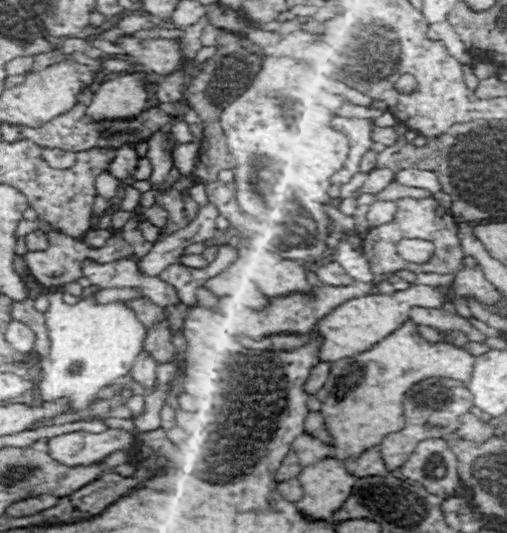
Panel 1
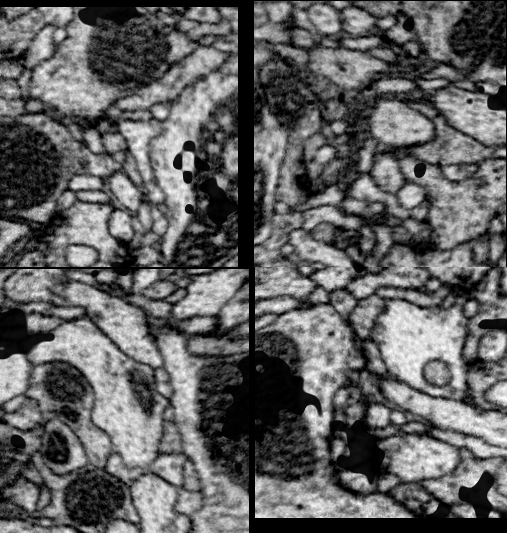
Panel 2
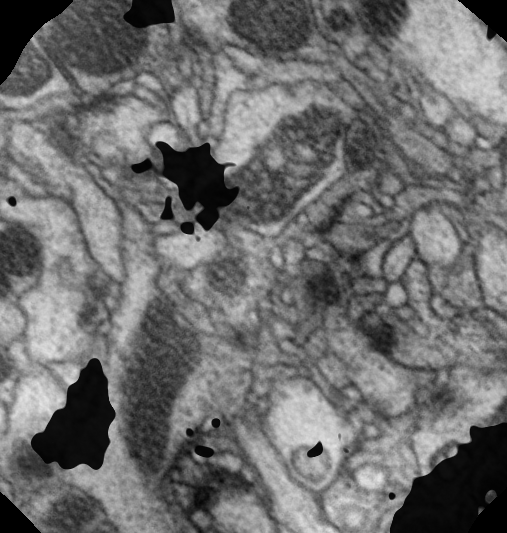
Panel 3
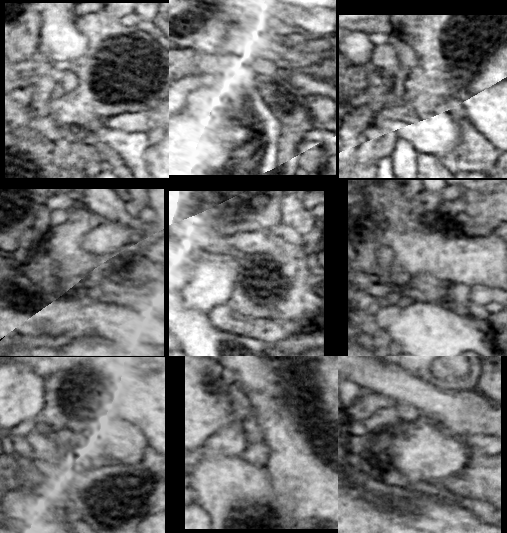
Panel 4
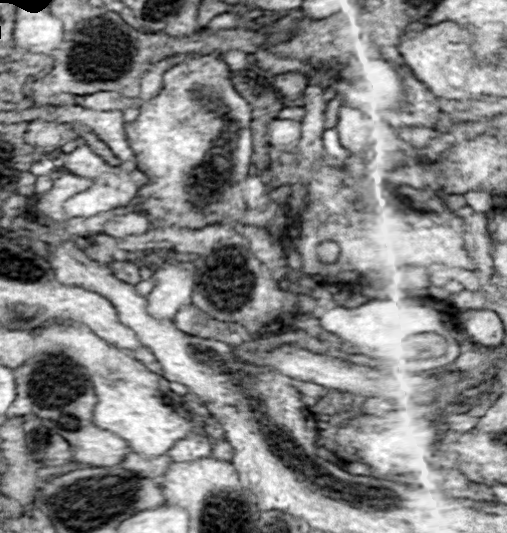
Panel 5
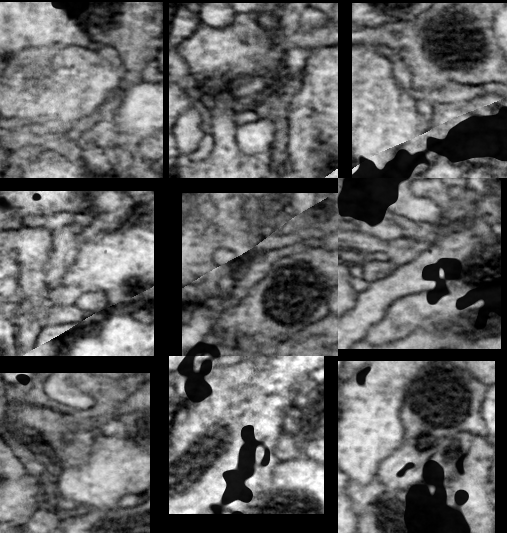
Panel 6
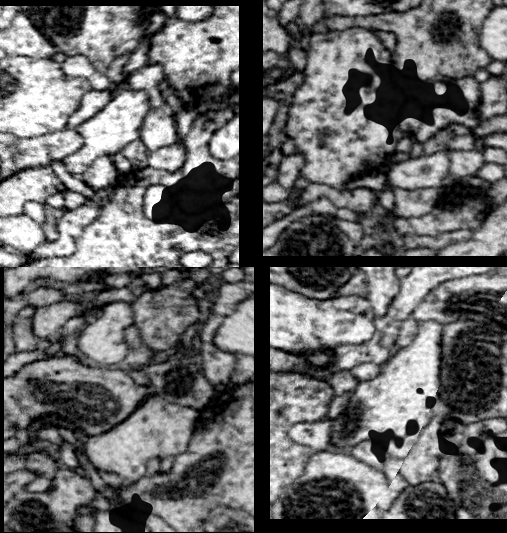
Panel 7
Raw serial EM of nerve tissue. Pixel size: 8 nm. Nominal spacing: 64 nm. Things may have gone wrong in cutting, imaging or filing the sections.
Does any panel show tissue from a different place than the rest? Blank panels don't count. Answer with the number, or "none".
none

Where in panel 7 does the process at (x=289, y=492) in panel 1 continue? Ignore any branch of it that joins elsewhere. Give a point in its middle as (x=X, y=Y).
(x=314, y=436)

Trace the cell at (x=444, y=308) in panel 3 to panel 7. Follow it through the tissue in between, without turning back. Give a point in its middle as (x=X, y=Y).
(x=102, y=174)

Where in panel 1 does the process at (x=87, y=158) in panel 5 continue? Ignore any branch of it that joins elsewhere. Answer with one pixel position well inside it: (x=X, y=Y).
(x=378, y=179)

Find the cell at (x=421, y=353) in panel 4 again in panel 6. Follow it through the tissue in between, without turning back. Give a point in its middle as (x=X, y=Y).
(x=122, y=339)

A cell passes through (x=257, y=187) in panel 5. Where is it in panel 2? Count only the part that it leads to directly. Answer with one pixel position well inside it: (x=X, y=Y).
(x=310, y=250)

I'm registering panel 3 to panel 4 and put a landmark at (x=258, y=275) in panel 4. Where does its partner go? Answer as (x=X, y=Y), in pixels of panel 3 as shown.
(x=225, y=268)

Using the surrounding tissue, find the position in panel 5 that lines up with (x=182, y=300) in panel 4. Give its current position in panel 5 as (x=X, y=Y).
(x=149, y=304)

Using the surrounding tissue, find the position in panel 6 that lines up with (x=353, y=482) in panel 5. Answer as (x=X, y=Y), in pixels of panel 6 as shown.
(x=132, y=514)

